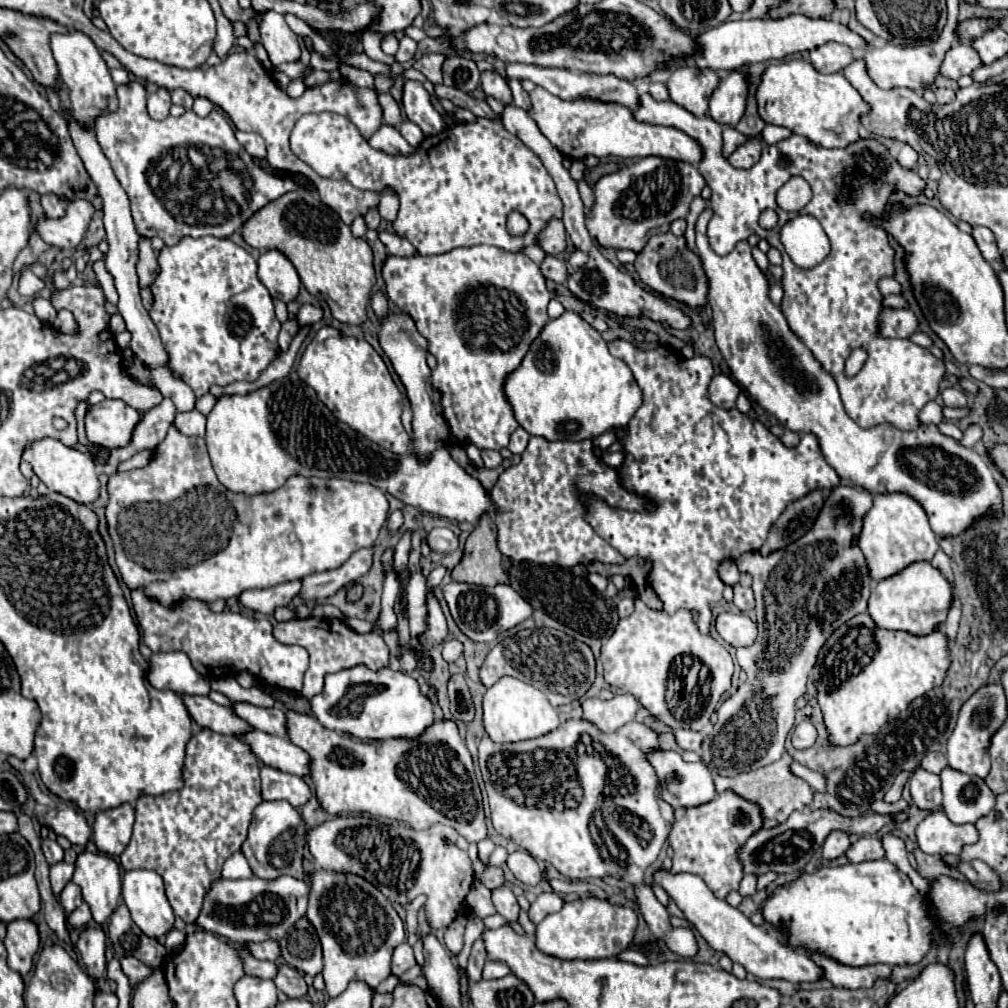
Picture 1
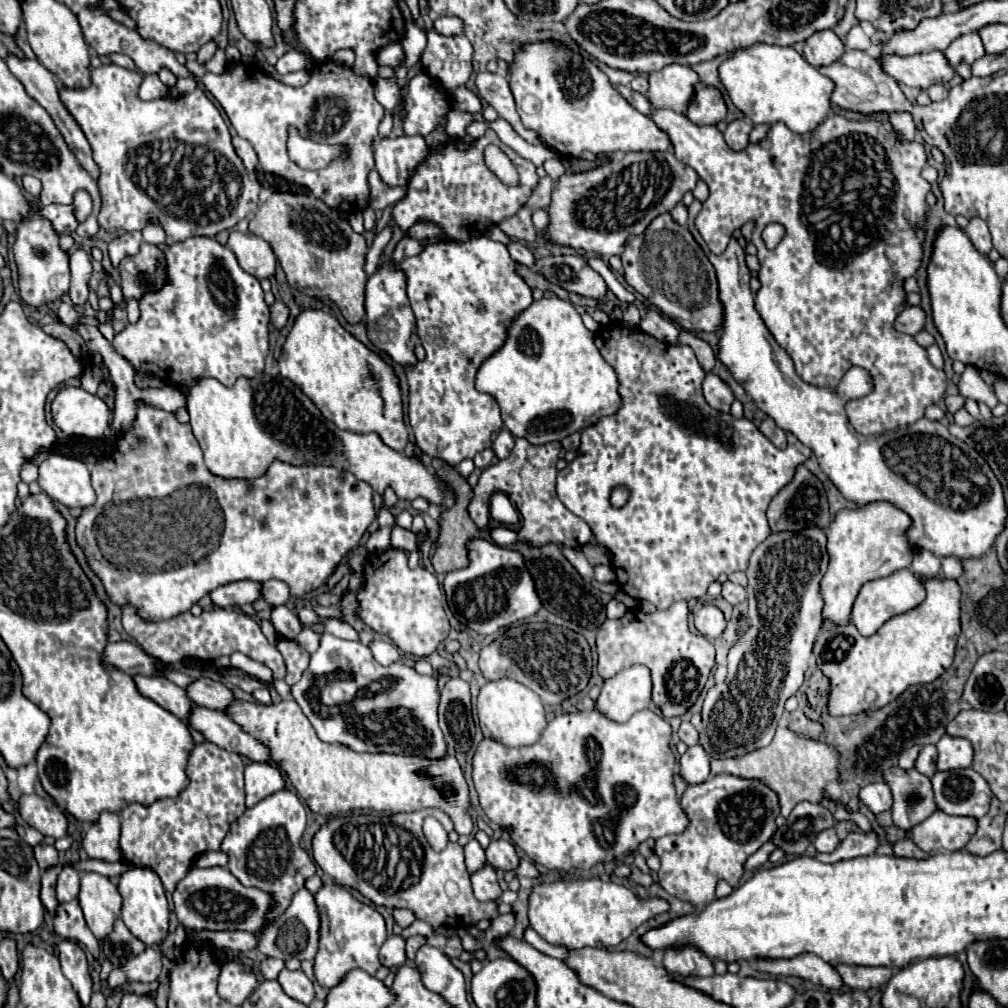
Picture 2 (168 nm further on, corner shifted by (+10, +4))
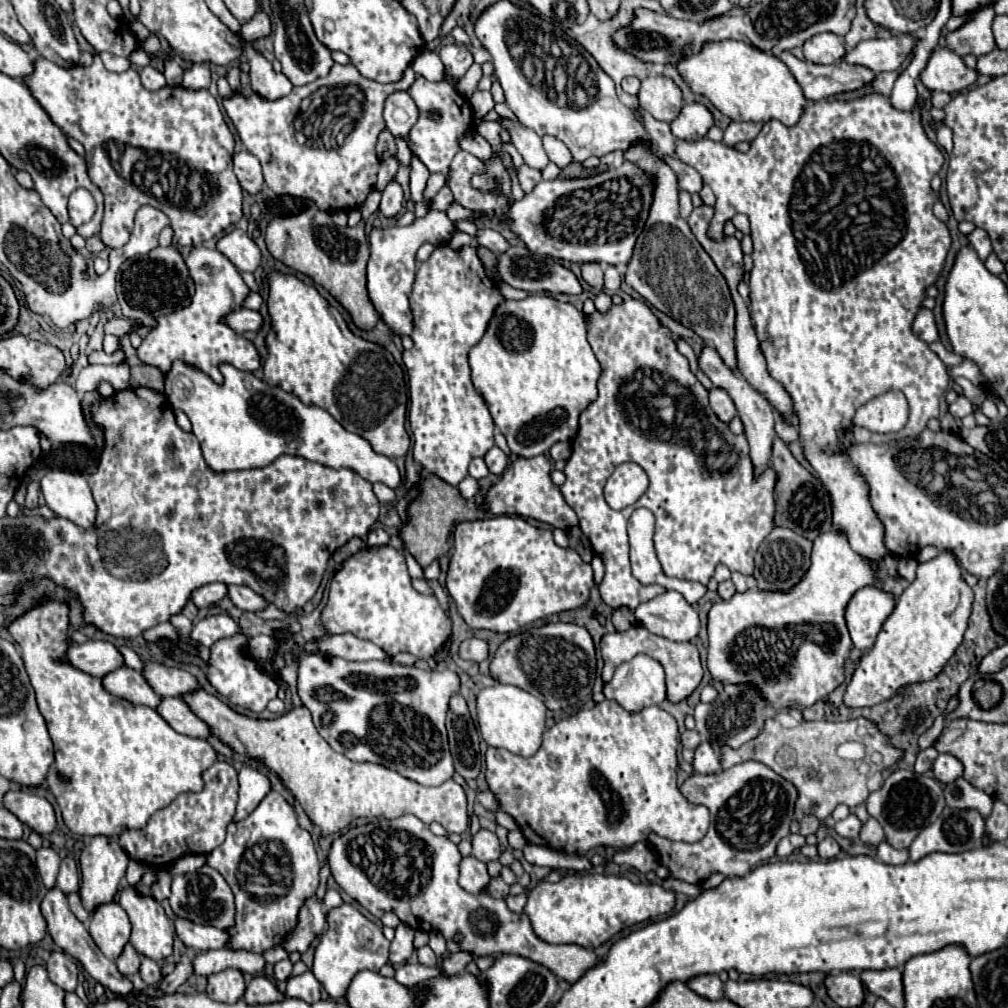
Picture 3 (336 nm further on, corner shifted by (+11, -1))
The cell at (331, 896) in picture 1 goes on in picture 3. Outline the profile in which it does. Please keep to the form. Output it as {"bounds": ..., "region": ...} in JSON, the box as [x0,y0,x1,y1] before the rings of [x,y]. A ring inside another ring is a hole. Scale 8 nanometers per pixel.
{"bounds":[313,903,389,999],"region":[[[343,903],[337,909],[331,909],[327,913],[327,929],[319,939],[319,945],[315,949],[313,957],[313,975],[317,981],[325,987],[325,991],[339,999],[347,993],[347,987],[355,973],[369,969],[379,971],[387,963],[389,955],[389,941],[383,937],[381,927],[377,927],[373,921],[369,921],[359,909],[355,909],[349,903]]]}

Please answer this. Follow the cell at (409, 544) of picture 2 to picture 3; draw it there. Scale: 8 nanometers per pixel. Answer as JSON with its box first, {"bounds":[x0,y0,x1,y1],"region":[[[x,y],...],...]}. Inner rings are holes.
{"bounds":[367,527,389,547],"region":[[[375,527],[373,531],[369,531],[367,547],[381,547],[381,545],[387,545],[387,543],[389,543],[389,535],[385,533],[385,529]]]}

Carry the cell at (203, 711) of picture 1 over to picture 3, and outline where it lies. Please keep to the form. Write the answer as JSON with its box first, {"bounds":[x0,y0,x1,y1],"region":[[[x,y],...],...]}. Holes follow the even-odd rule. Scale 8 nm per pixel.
{"bounds":[101,667,161,709],"region":[[[119,667],[107,673],[101,681],[103,681],[103,687],[115,697],[131,701],[135,705],[147,705],[153,709],[159,705],[161,697],[147,685],[147,681],[135,669]]]}

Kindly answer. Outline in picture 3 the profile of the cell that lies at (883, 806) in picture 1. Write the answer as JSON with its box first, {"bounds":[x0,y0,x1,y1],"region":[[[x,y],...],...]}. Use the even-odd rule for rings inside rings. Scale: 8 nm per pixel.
{"bounds":[859,817,885,845],"region":[[[869,817],[867,823],[863,823],[861,827],[861,833],[859,833],[859,839],[865,843],[865,845],[879,845],[883,839],[885,839],[885,833],[883,833],[883,827],[879,825],[877,819]]]}

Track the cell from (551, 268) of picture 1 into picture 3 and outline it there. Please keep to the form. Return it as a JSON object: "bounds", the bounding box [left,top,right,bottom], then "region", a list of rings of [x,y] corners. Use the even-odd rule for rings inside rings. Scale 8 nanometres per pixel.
{"bounds":[473,227,509,253],"region":[[[479,227],[477,233],[473,235],[473,239],[477,241],[477,245],[483,245],[483,247],[487,247],[493,253],[505,251],[509,247],[505,237],[501,233],[497,233],[495,229],[489,229],[489,227]]]}

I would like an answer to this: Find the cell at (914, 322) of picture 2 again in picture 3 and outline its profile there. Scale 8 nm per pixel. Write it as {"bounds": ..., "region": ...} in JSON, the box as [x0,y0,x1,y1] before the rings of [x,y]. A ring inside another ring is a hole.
{"bounds":[913,309,939,343],"region":[[[921,309],[913,321],[913,333],[917,337],[921,337],[927,343],[939,341],[939,333],[937,333],[937,323],[935,323],[935,315],[931,309]]]}

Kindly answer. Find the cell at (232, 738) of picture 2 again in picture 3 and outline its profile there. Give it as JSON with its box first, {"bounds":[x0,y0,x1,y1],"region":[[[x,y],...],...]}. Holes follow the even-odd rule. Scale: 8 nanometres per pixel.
{"bounds":[157,697,211,739],"region":[[[161,697],[157,713],[179,733],[189,737],[207,739],[211,735],[209,727],[179,699],[179,697]]]}

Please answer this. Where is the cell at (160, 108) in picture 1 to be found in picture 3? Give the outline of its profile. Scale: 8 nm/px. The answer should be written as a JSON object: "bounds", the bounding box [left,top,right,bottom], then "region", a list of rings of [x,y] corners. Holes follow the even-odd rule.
{"bounds":[139,65,165,91],"region":[[[151,65],[143,67],[139,73],[141,73],[141,83],[143,83],[143,87],[149,89],[149,91],[157,91],[157,89],[161,89],[161,87],[165,85],[163,73],[157,71],[157,69],[153,69]]]}

